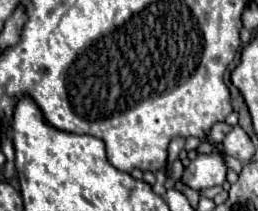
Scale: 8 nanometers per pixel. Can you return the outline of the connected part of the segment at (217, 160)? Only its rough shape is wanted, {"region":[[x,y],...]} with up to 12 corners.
{"region":[[199,153],[185,169],[191,189],[221,185],[227,177],[225,155]]}

